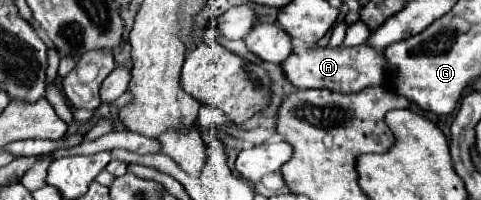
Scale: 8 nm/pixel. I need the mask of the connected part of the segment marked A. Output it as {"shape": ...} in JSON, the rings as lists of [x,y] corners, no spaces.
{"shape":[[[345,45],[339,47],[293,47],[291,55],[279,65],[285,79],[295,89],[329,89],[337,93],[355,93],[371,85],[383,85],[385,81],[385,61],[383,53],[375,51],[369,45],[357,45],[347,49]]]}

